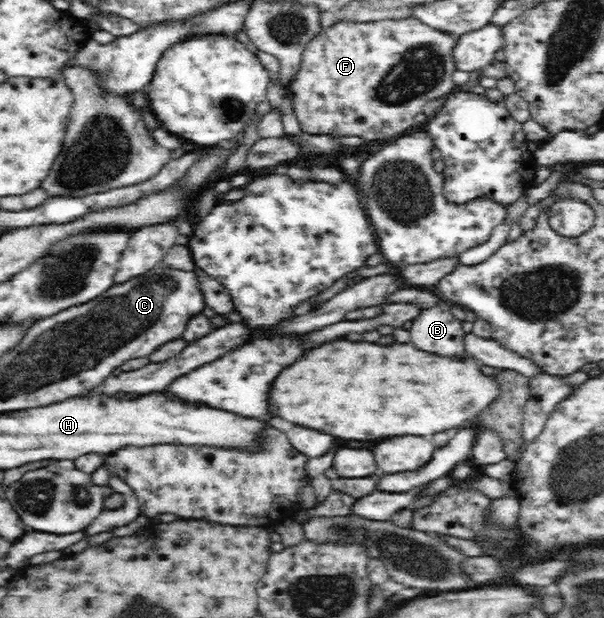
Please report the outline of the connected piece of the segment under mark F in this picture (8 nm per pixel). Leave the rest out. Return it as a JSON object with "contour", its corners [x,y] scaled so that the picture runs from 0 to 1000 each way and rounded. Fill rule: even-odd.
{"contour":[[[689,29],[675,31],[639,31],[621,36],[591,36],[583,32],[556,32],[550,40],[525,57],[510,70],[502,81],[502,92],[493,112],[490,125],[475,138],[475,157],[483,165],[483,181],[493,189],[497,199],[497,212],[513,215],[513,218],[533,218],[533,215],[546,215],[546,218],[566,218],[566,222],[594,220],[601,225],[642,225],[642,222],[656,222],[666,218],[669,212],[682,209],[685,189],[692,183],[699,183],[699,173],[712,163],[712,160],[725,160],[735,150],[745,150],[752,144],[748,121],[755,113],[755,104],[750,95],[748,83],[757,68],[755,60],[722,50],[705,37]]]}

